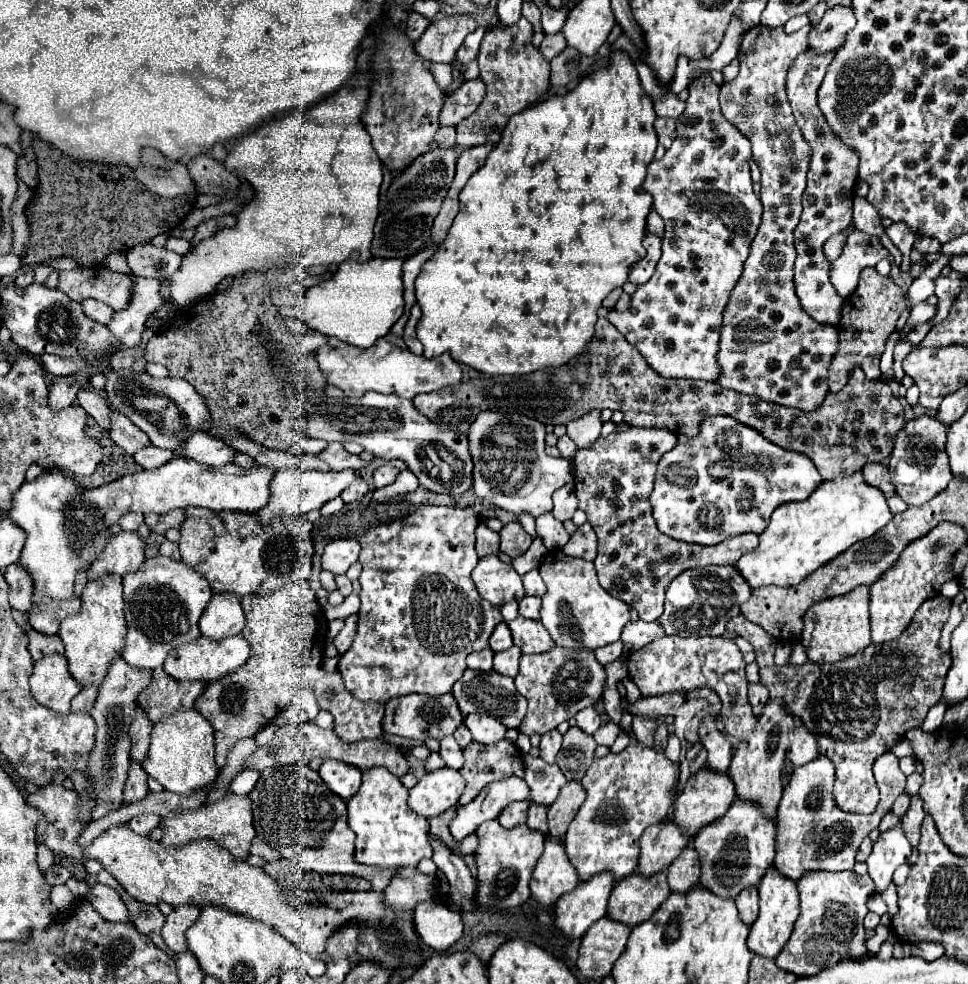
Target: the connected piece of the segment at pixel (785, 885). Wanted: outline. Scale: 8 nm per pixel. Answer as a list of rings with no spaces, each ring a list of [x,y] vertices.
[[[770,866],[770,870],[762,876],[762,880],[758,884],[758,892],[760,892],[760,914],[758,914],[758,920],[750,926],[748,948],[754,954],[766,956],[766,958],[776,958],[780,948],[790,938],[792,926],[800,914],[800,910],[798,910],[798,906],[800,906],[798,886],[796,886],[796,880],[782,876],[774,866]]]

